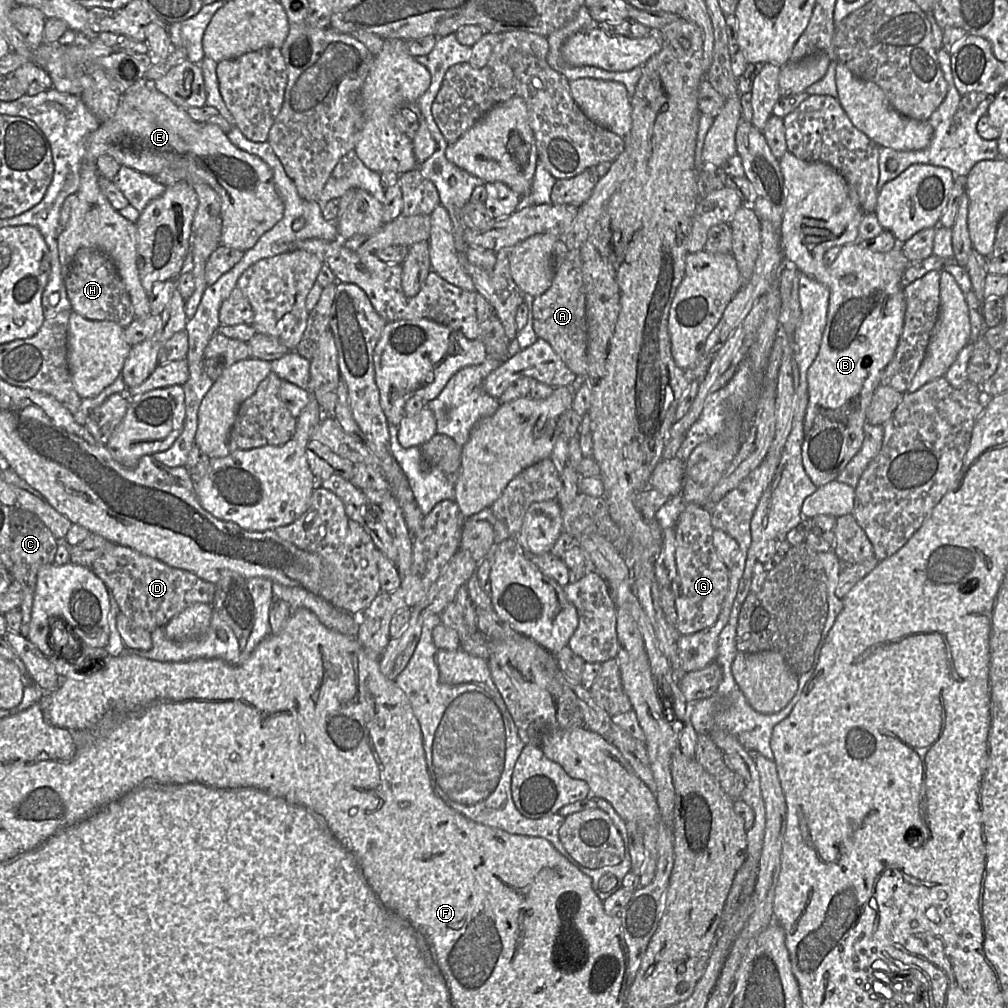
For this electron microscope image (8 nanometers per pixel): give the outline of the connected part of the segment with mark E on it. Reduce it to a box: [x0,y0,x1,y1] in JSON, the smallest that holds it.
[83,77,284,252]

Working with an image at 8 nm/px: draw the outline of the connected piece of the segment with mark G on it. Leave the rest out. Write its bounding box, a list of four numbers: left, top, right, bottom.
[670,503,729,635]

